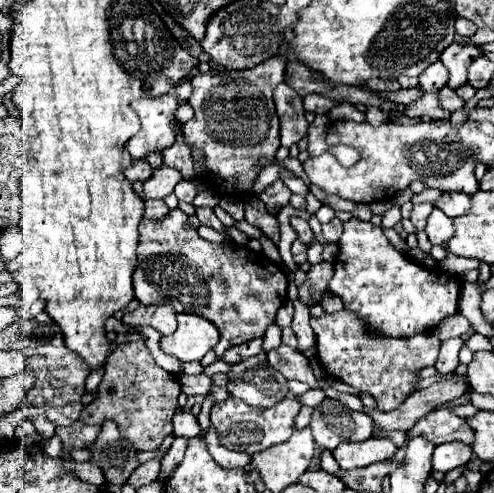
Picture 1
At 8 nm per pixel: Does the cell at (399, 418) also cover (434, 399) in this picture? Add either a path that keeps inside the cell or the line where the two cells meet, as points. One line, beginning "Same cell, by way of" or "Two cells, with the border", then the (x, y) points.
Same cell, by way of (418, 410)

